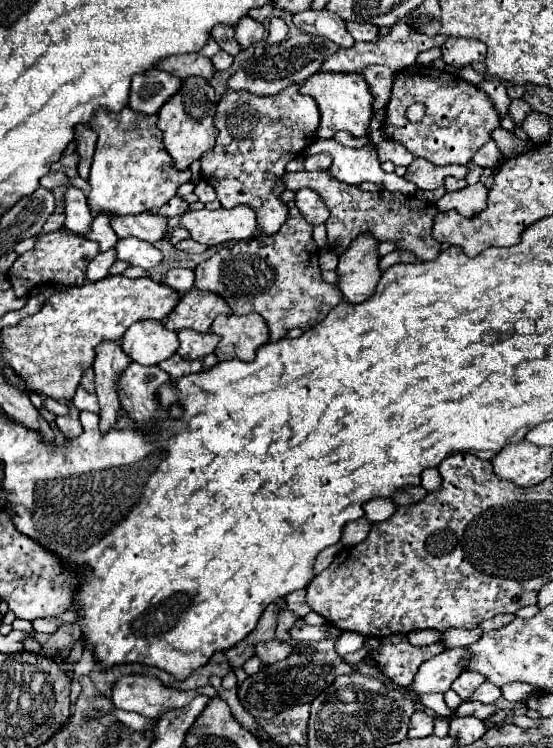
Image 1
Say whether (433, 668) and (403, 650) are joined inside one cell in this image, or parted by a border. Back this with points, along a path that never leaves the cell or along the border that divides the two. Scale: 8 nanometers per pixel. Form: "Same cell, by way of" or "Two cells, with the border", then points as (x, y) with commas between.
Two cells, with the border (410, 688), (420, 665), (423, 665), (424, 661), (443, 653), (445, 650)

